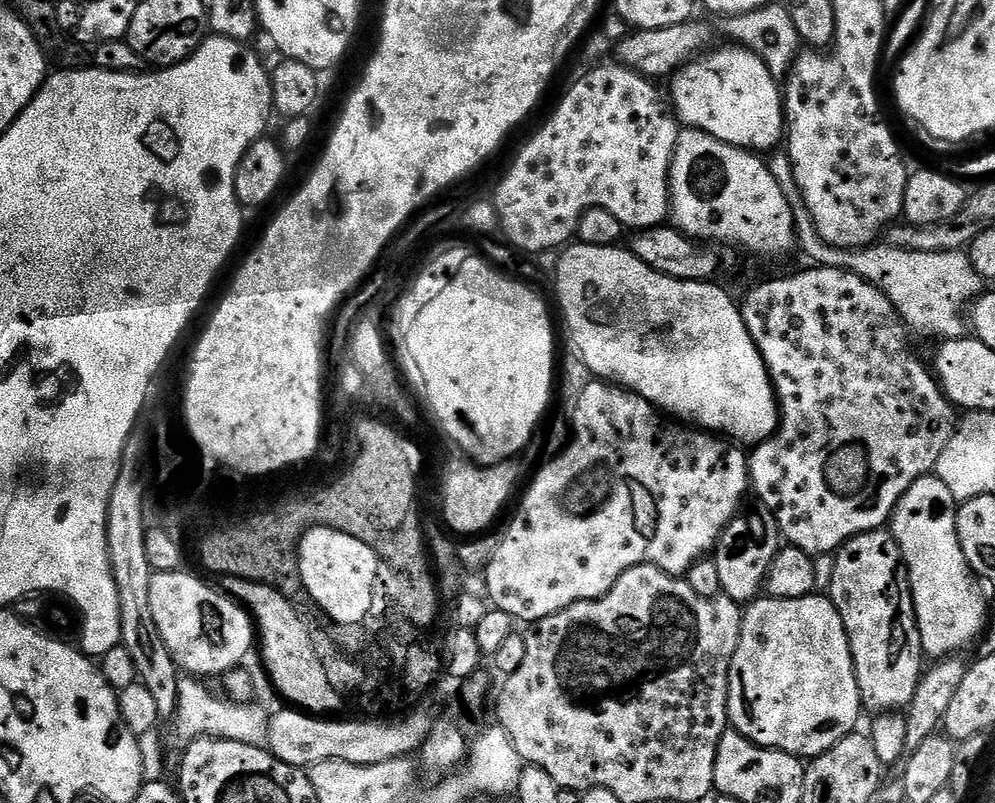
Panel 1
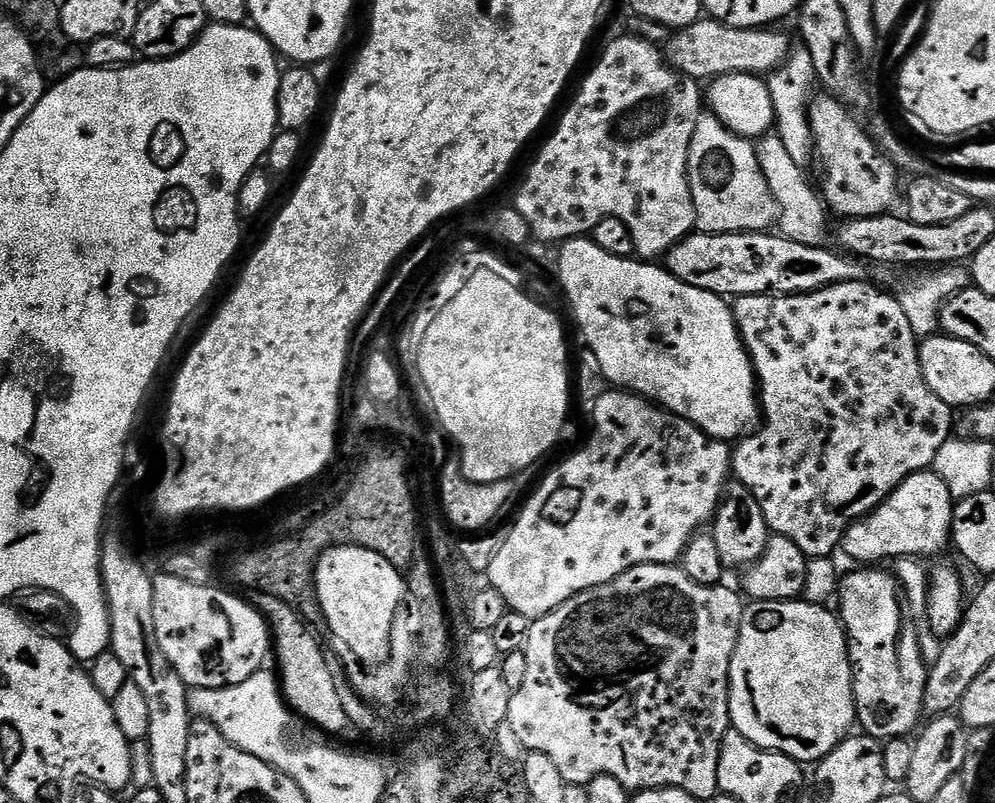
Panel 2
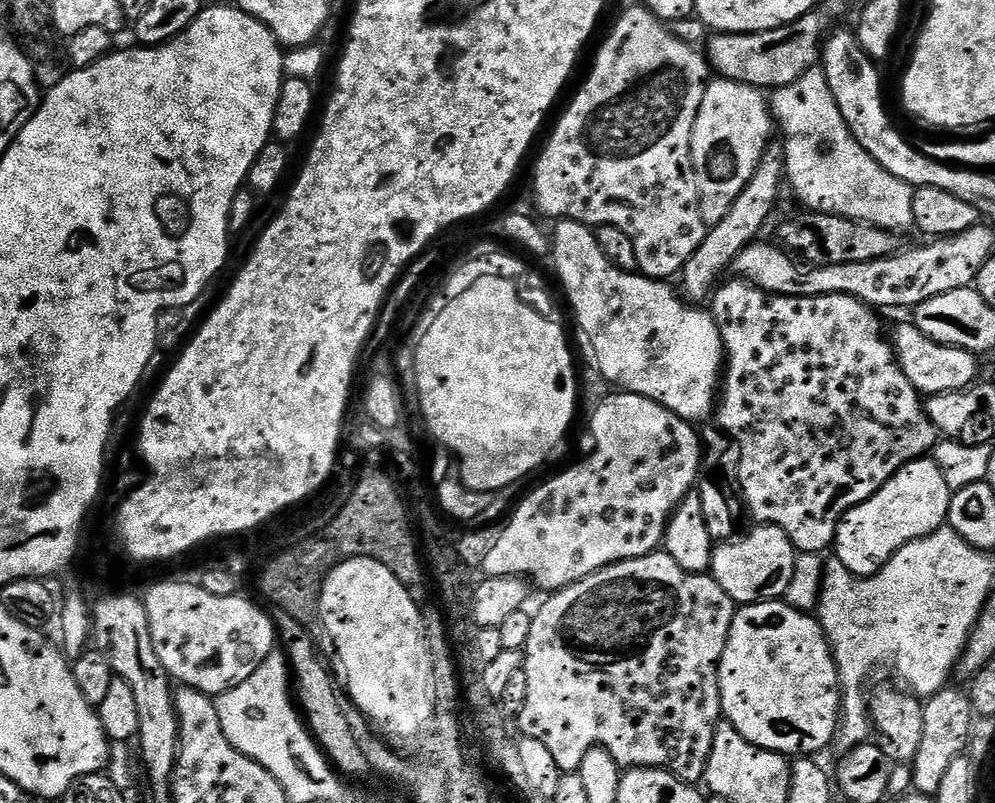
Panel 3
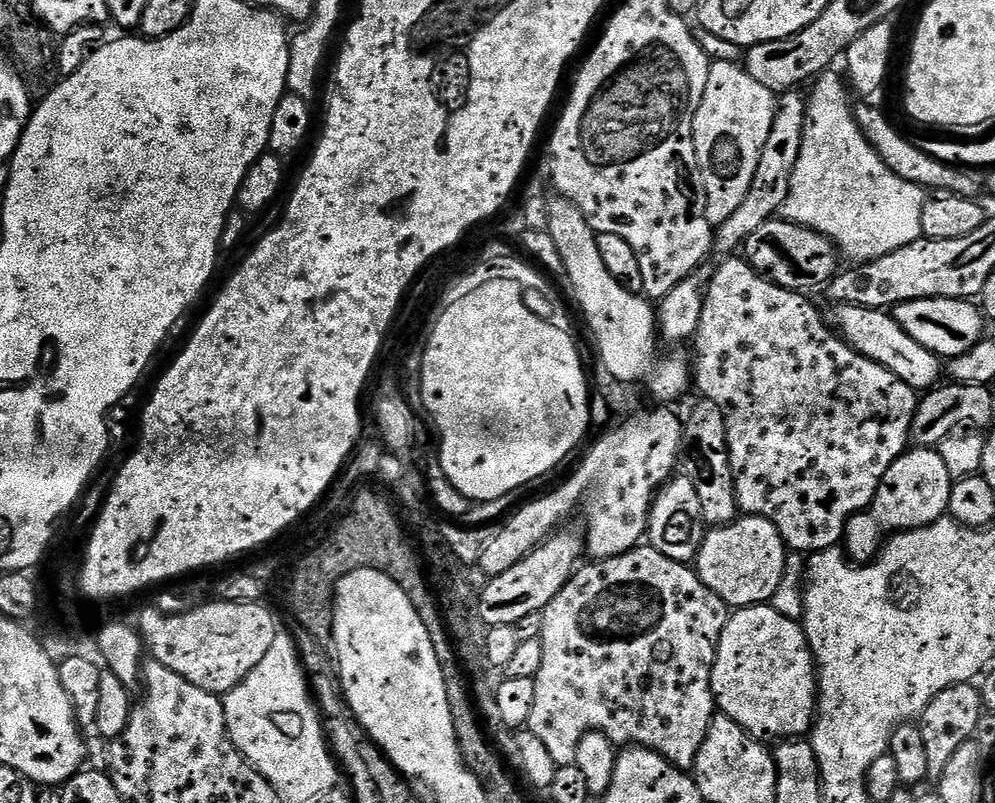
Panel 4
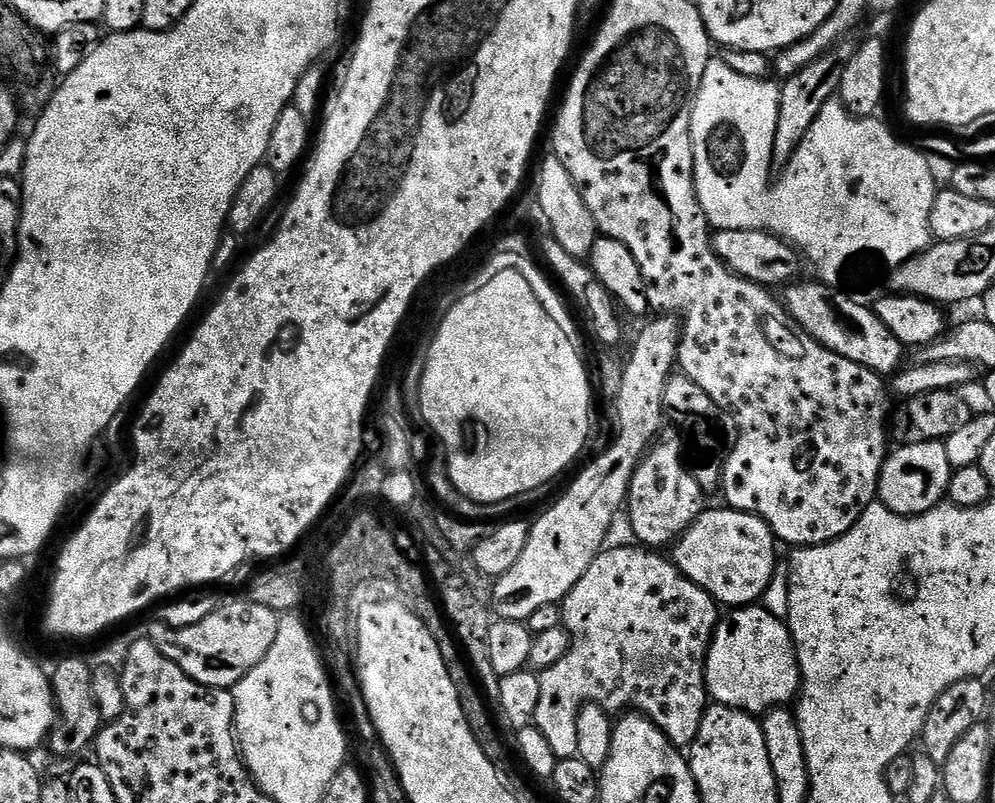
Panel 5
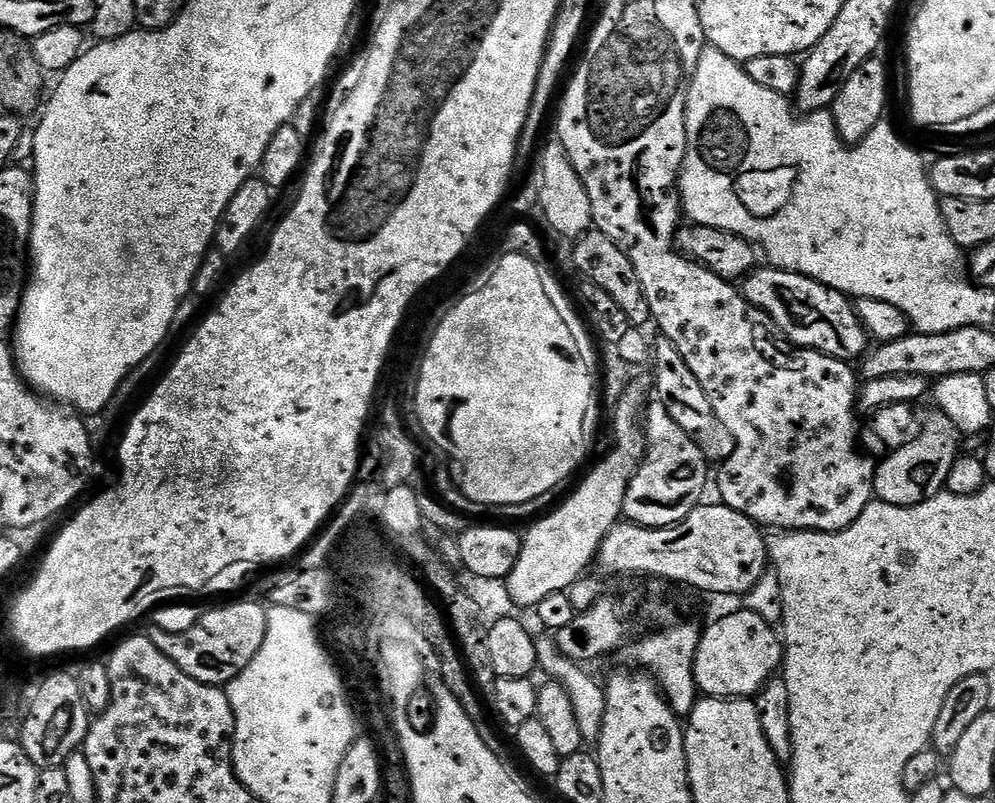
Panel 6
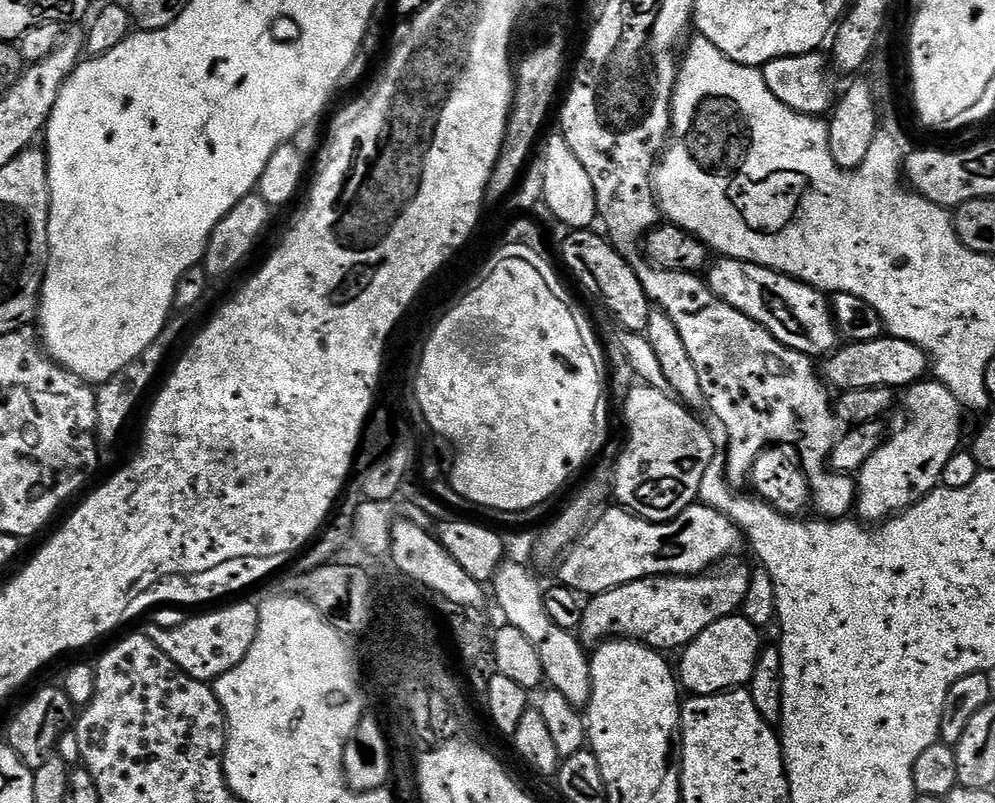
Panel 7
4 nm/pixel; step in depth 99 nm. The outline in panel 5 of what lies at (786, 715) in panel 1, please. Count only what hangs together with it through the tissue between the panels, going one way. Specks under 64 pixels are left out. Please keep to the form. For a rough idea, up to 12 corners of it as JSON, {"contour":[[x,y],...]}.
{"contour":[[763,606],[717,623],[715,703],[763,714],[800,694],[787,623]]}

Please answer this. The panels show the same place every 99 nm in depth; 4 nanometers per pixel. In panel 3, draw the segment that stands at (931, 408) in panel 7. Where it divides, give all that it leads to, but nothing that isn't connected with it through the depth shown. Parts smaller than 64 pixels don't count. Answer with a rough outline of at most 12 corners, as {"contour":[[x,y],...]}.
{"contour":[[932,458],[903,464],[836,527],[835,559],[883,568],[945,527],[952,494]]}

